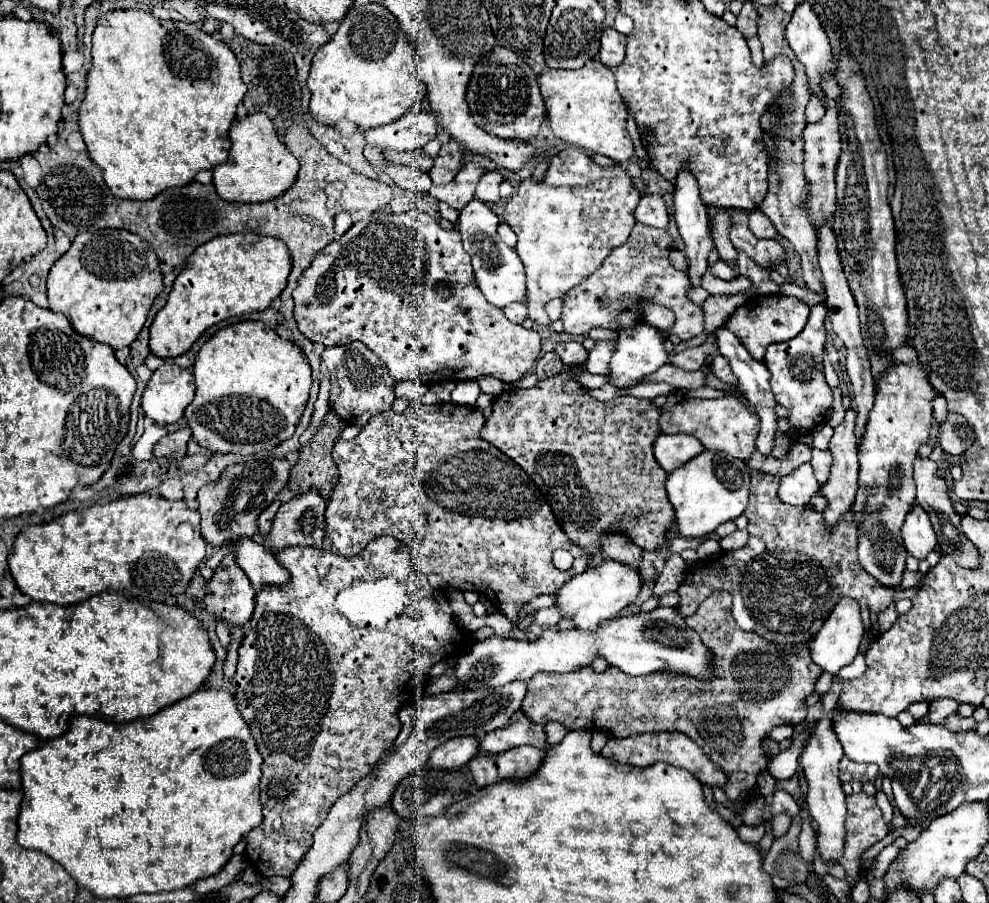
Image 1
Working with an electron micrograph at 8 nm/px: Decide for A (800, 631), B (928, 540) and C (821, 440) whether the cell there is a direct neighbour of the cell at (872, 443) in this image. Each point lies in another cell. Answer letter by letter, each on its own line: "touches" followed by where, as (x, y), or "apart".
A: touches (858, 559)
B: touches (901, 528)
C: apart

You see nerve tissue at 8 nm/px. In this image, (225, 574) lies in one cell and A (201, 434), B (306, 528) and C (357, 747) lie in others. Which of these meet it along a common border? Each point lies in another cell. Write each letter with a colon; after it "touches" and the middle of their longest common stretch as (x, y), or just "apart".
A: apart
B: apart
C: touches (253, 610)

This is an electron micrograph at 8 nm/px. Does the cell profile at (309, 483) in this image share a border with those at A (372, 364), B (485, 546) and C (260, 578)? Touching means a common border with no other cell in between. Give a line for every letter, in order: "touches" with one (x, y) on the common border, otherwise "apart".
A: touches (338, 415)
B: touches (336, 468)
C: apart

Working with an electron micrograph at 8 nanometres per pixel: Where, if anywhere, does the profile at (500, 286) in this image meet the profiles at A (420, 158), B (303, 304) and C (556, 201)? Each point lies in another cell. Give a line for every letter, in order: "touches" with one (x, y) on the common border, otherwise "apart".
A: apart
B: touches (472, 272)
C: touches (524, 272)

